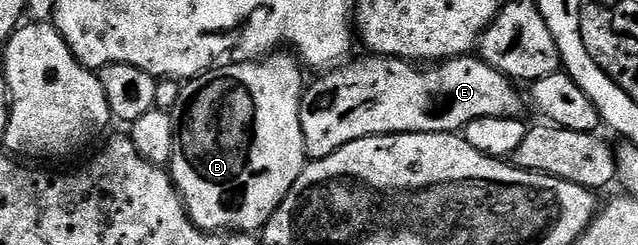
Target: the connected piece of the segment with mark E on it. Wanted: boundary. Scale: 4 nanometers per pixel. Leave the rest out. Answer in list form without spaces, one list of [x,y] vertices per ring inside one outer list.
[[[473,54],[425,67],[414,66],[396,56],[374,55],[369,59],[373,60],[342,63],[318,75],[321,77],[304,89],[301,125],[309,160],[327,158],[347,146],[347,142],[368,136],[397,136],[400,132],[460,133],[475,118],[520,117],[527,108],[522,93],[521,96],[517,93],[518,85]]]

